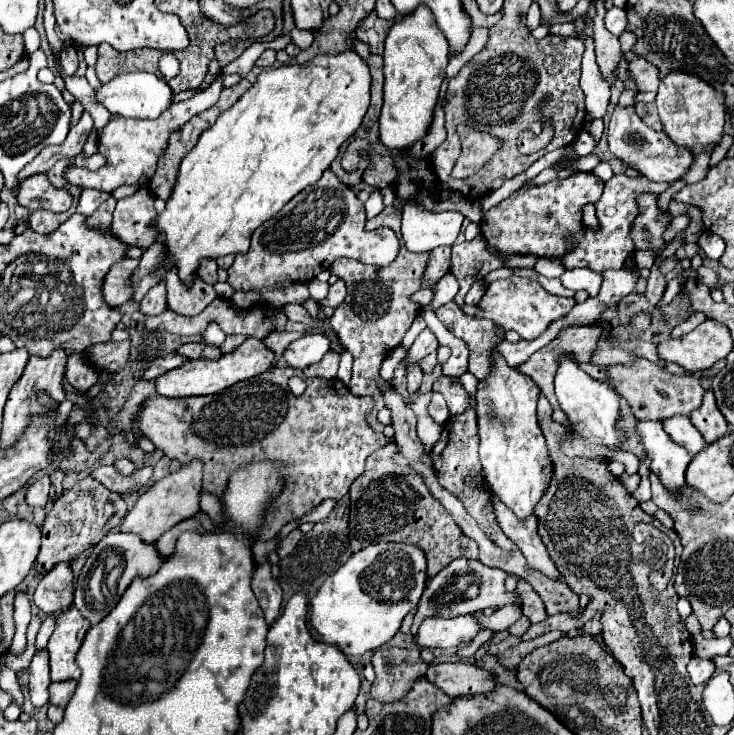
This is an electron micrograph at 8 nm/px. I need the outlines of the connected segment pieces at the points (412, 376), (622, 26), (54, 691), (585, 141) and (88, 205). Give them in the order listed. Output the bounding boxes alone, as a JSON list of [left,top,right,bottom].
[[408,368,422,400],[606,8,628,36],[48,680,76,708],[574,132,596,156],[78,188,110,216]]

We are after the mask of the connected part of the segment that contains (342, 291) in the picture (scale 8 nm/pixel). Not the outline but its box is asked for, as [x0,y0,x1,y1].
[320,280,346,308]

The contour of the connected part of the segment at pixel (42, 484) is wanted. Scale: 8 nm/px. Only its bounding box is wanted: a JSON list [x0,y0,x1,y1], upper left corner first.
[26,478,50,506]

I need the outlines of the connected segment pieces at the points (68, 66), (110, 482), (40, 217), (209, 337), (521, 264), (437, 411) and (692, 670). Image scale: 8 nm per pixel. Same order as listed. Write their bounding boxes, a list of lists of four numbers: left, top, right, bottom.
[[60,40,78,76],[92,464,154,494],[30,210,72,234],[203,322,226,346],[502,254,538,270],[428,392,450,424],[688,656,714,684]]

